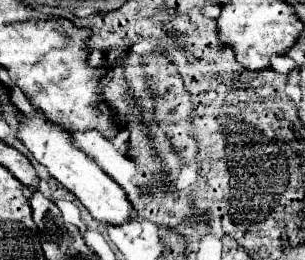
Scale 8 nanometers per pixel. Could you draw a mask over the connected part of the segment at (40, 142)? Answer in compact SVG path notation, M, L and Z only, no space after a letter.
M40 111L34 117L26 117L26 115L20 117L20 131L16 133L16 137L30 149L30 153L38 163L48 167L50 175L56 181L60 181L68 191L72 191L82 201L82 205L92 213L94 219L98 219L104 225L124 225L132 219L130 217L132 205L124 189L112 177L108 177L88 155L76 149L68 141L68 133L62 127L48 123Z

